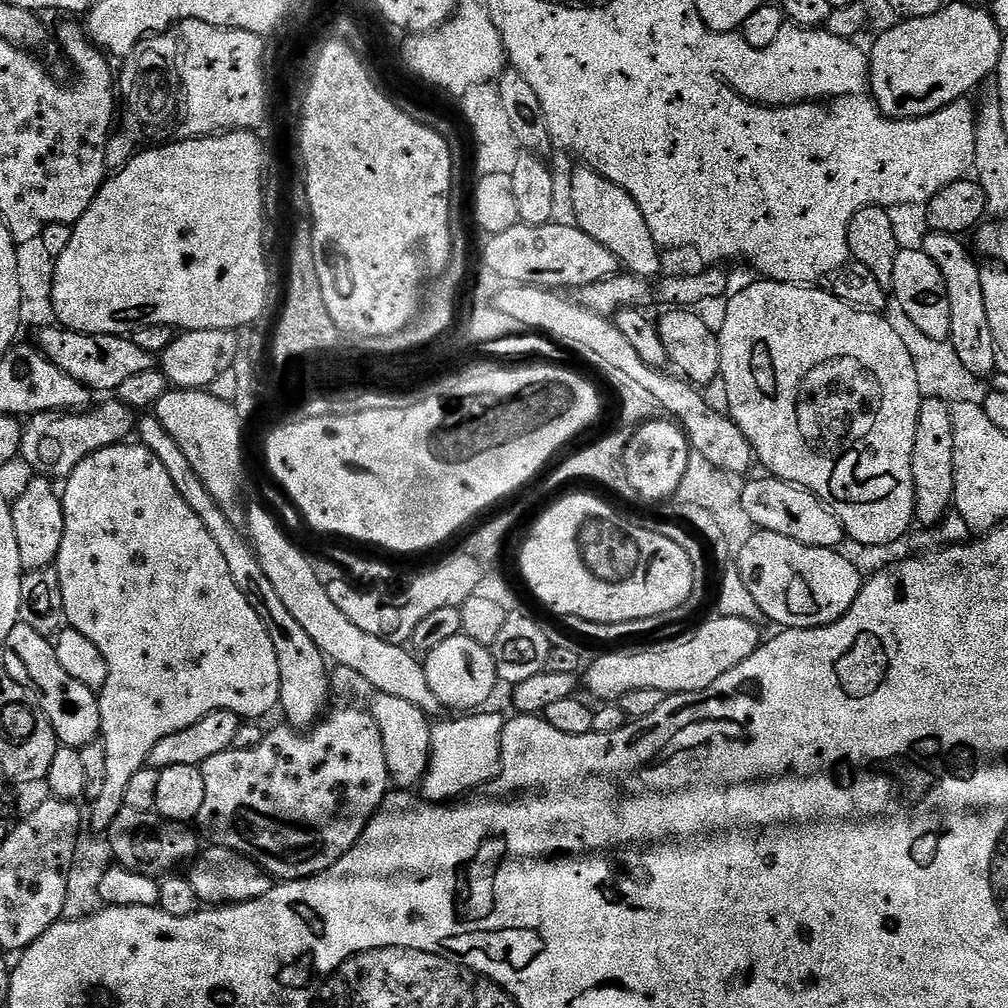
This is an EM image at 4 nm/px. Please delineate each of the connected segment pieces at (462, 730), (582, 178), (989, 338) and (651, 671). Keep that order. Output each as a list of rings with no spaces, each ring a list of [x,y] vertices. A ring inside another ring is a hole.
[[[487,712],[471,718],[444,718],[433,723],[432,756],[428,759],[428,769],[424,775],[423,799],[434,804],[452,802],[500,775],[500,747],[505,717],[496,712]]]
[[[587,166],[572,176],[572,185],[568,188],[568,196],[572,199],[574,223],[581,228],[594,242],[600,242],[614,258],[620,260],[621,265],[631,275],[641,278],[659,277],[661,249],[656,247],[654,234],[650,234],[650,226],[646,226],[646,218],[642,218],[642,210],[638,210],[638,202],[622,190],[622,186],[614,186],[614,182],[607,180],[602,174]]]
[[[928,232],[925,237],[922,250],[930,258],[934,258],[934,262],[938,266],[938,270],[942,270],[942,278],[946,282],[946,294],[950,298],[950,341],[958,354],[958,359],[962,361],[962,366],[966,366],[966,370],[970,370],[970,374],[974,374],[978,378],[991,377],[998,368],[998,353],[994,334],[990,334],[990,318],[986,318],[986,297],[982,294],[982,278],[980,277],[981,265],[976,265],[977,257],[973,255],[970,248],[970,253],[968,253],[968,248],[963,244],[964,240],[959,235]]]
[[[722,615],[715,619],[706,621],[693,636],[681,635],[647,646],[632,646],[629,652],[608,652],[598,657],[589,666],[588,673],[587,668],[583,673],[583,687],[585,684],[589,694],[600,700],[596,702],[618,702],[630,694],[630,690],[662,690],[675,694],[701,692],[714,686],[726,670],[734,670],[734,666],[746,662],[762,643],[762,635],[753,621]]]

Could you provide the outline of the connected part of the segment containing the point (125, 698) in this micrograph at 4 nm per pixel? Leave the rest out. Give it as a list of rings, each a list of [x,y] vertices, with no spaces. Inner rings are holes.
[[[125,442],[90,454],[63,481],[62,503],[64,506],[64,533],[62,546],[54,565],[58,578],[62,582],[62,606],[67,627],[78,630],[78,634],[86,634],[98,650],[102,650],[102,658],[106,658],[106,686],[98,693],[100,701],[100,735],[106,746],[106,778],[102,778],[102,791],[98,798],[91,801],[92,828],[100,834],[107,833],[108,827],[118,818],[124,807],[124,791],[130,778],[138,774],[148,763],[150,750],[162,742],[162,738],[170,738],[170,734],[178,734],[178,730],[186,730],[194,726],[206,714],[215,712],[232,712],[241,718],[260,718],[271,708],[275,709],[280,702],[280,675],[278,674],[278,654],[274,654],[274,642],[270,642],[270,634],[266,634],[266,626],[262,626],[262,618],[254,614],[254,606],[246,602],[242,590],[230,578],[230,570],[214,538],[210,538],[210,530],[202,526],[198,514],[182,502],[182,494],[170,479],[166,466],[158,462],[158,458],[145,444]]]

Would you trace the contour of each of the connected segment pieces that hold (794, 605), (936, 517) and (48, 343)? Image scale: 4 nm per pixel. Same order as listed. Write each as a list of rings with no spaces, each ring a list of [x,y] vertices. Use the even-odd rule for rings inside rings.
[[[753,531],[753,536],[734,556],[734,562],[758,602],[761,617],[785,628],[821,628],[840,620],[854,606],[862,587],[860,571],[835,548],[815,548],[783,534]]]
[[[938,398],[921,399],[918,426],[914,434],[912,455],[914,474],[914,517],[917,525],[935,529],[935,524],[953,507],[954,501],[954,434],[952,433],[952,409]]]
[[[59,326],[39,329],[38,336],[40,336],[38,347],[44,356],[50,362],[54,362],[54,366],[58,366],[58,370],[62,370],[70,378],[74,378],[74,382],[82,382],[96,394],[100,394],[100,392],[115,393],[116,388],[122,386],[122,382],[129,380],[133,374],[142,374],[142,370],[150,370],[154,367],[153,353],[141,350],[132,339],[123,336],[87,336]]]

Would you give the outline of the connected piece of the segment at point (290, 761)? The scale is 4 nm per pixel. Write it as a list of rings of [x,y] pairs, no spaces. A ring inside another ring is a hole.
[[[333,707],[315,726],[307,730],[297,730],[291,726],[284,728],[268,728],[264,733],[264,740],[258,742],[250,750],[232,748],[222,754],[214,754],[206,763],[201,764],[199,769],[202,778],[206,782],[206,798],[202,801],[202,810],[198,817],[199,831],[209,836],[211,843],[218,848],[229,848],[238,854],[247,856],[264,869],[269,876],[277,881],[304,880],[319,872],[324,872],[334,862],[338,862],[352,849],[354,842],[358,842],[360,835],[366,830],[370,818],[380,808],[385,796],[390,791],[390,777],[386,766],[386,750],[382,750],[382,730],[378,730],[378,722],[374,722],[372,713],[367,707],[360,708],[336,708]]]

